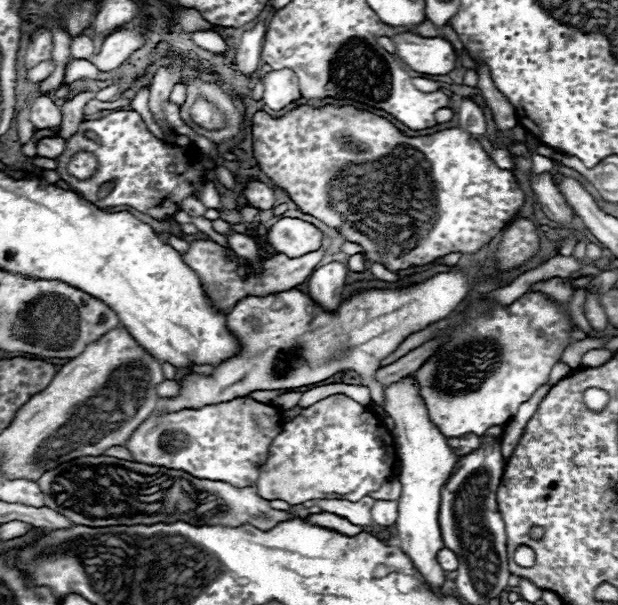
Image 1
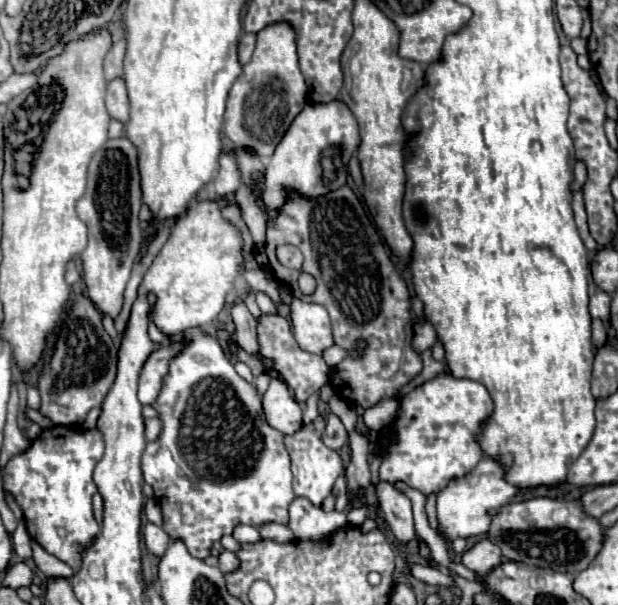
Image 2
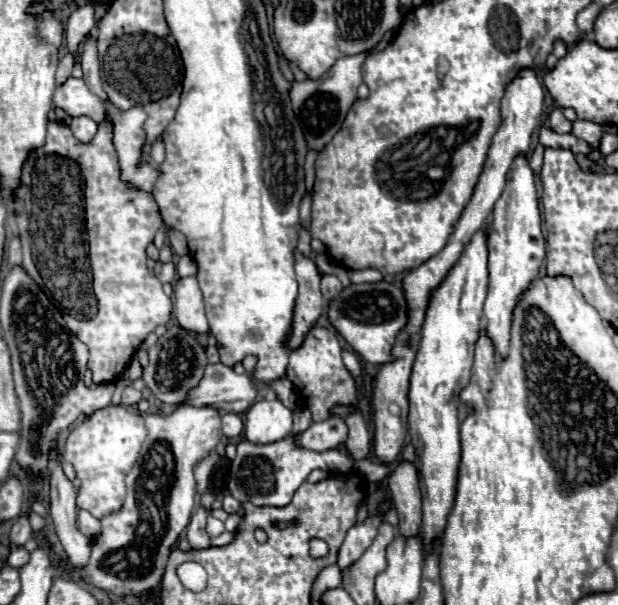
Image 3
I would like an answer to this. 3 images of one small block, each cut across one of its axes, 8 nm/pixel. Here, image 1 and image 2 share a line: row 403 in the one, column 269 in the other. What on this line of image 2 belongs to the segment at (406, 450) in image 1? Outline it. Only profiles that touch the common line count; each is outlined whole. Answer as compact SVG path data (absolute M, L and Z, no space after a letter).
M274 378L270 382L270 388L262 396L262 406L268 424L282 434L294 434L302 428L302 410L284 380Z

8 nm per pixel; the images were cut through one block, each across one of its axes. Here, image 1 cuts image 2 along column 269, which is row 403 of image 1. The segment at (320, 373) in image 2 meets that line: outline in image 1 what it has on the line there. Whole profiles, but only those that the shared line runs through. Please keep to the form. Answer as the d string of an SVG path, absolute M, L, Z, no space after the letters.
M344 394L328 396L316 402L310 408L304 408L300 416L292 422L282 424L282 432L272 440L268 448L268 458L256 480L260 498L264 500L284 500L288 504L302 504L306 500L350 500L358 502L360 498L376 492L384 482L392 478L396 464L394 438L386 426L362 404L354 402Z

